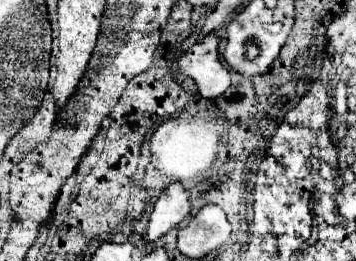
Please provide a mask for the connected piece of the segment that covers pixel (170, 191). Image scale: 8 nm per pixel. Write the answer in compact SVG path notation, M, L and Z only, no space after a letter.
M171 183L157 199L155 209L149 217L147 239L157 241L167 231L175 229L191 213L189 193L181 183Z

